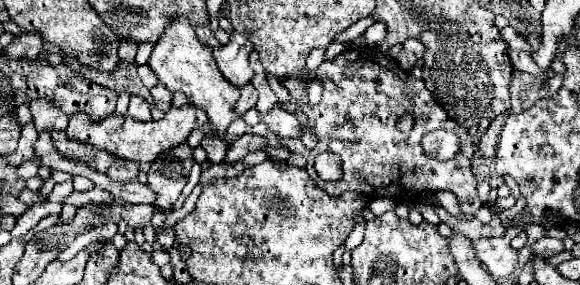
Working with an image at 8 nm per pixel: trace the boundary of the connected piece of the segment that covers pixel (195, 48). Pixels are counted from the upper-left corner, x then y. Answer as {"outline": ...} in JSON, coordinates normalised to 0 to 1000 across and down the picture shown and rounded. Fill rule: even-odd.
{"outline":[[[309,63],[295,91],[288,91],[288,112],[274,133],[274,147],[267,154],[267,168],[260,182],[257,232],[267,246],[271,274],[295,323],[302,323],[302,316],[319,323],[326,337],[326,365],[353,386],[353,400],[360,407],[367,470],[374,484],[388,484],[388,456],[395,449],[395,435],[412,414],[405,400],[405,365],[412,351],[412,309],[405,309],[402,295],[391,295],[391,281],[384,281],[384,260],[378,253],[378,239],[367,211],[367,175],[340,140],[333,91],[319,63]]]}

